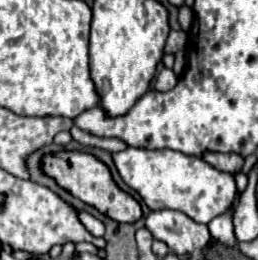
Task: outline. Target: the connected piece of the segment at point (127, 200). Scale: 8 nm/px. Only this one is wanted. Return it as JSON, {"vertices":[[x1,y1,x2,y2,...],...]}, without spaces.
{"vertices":[[59,151,59,153,53,153,53,155,45,155,43,157,43,171,49,177,53,177,63,189,73,193,73,197,81,199,87,205,93,205,97,211,115,219,117,223,133,223,141,217,141,205,131,195,121,191,115,185,115,181,111,179,109,169,89,153]]}

